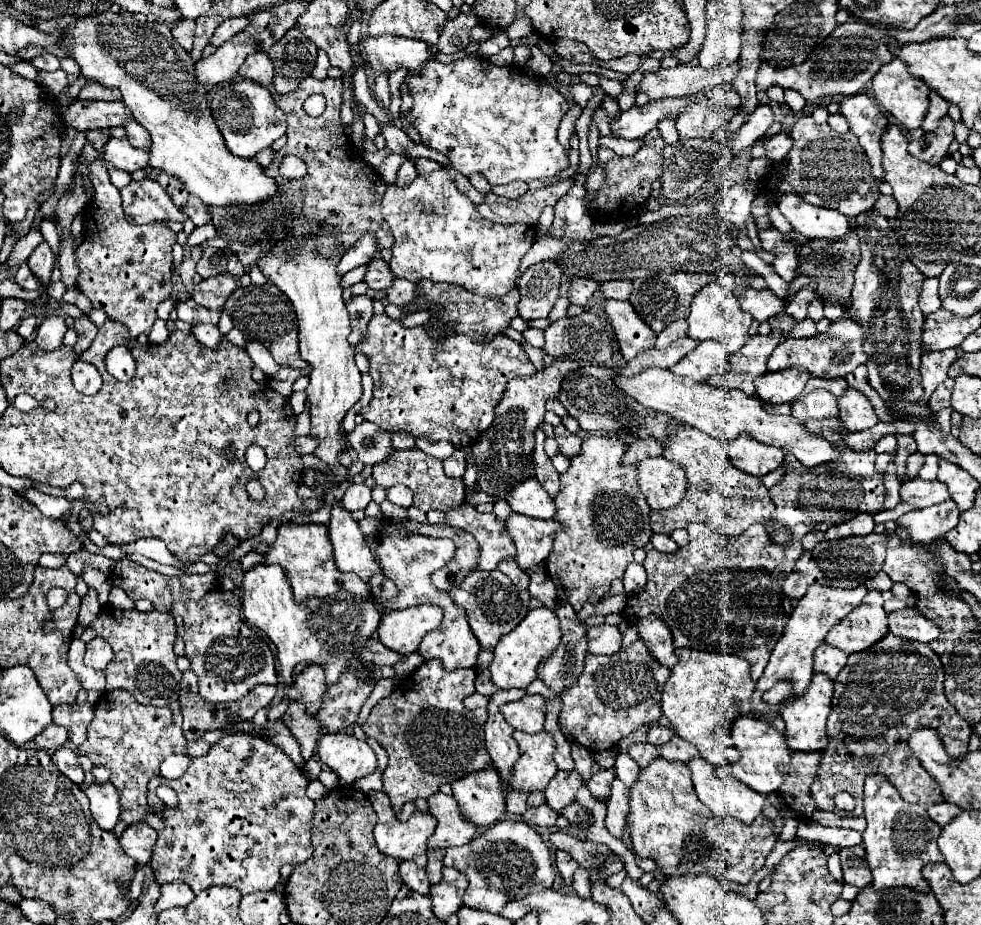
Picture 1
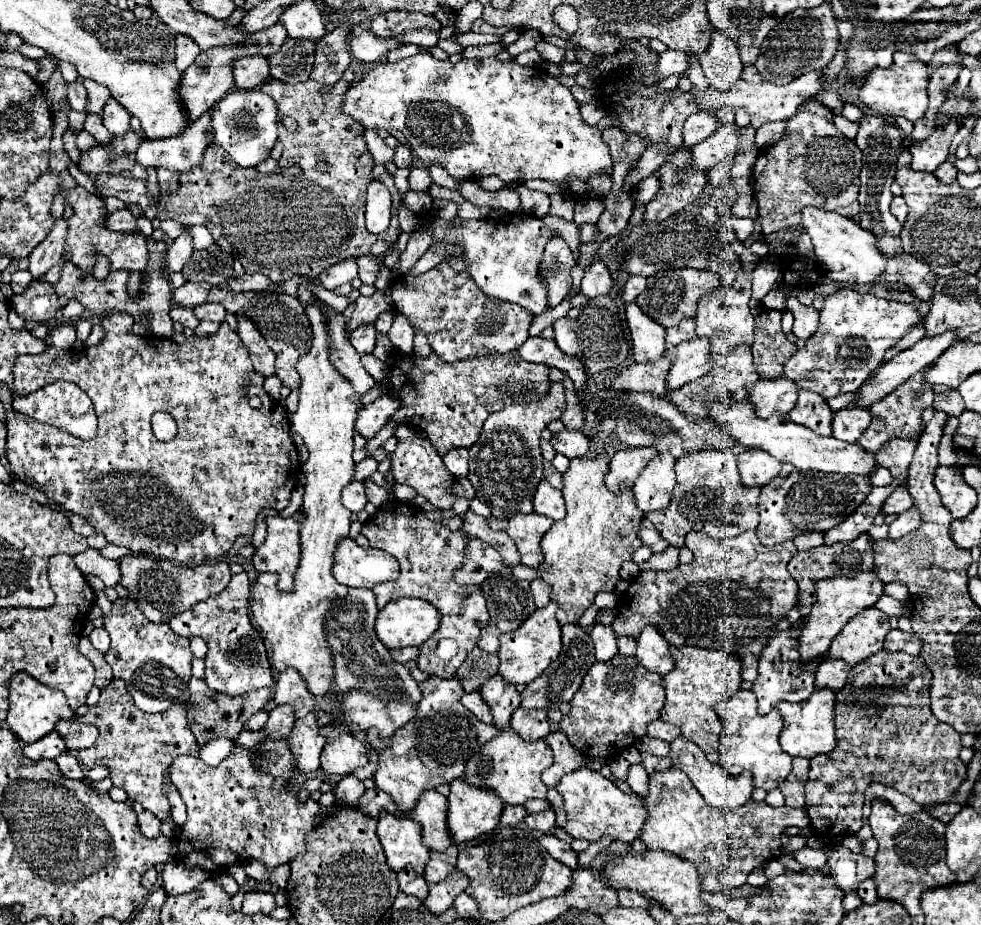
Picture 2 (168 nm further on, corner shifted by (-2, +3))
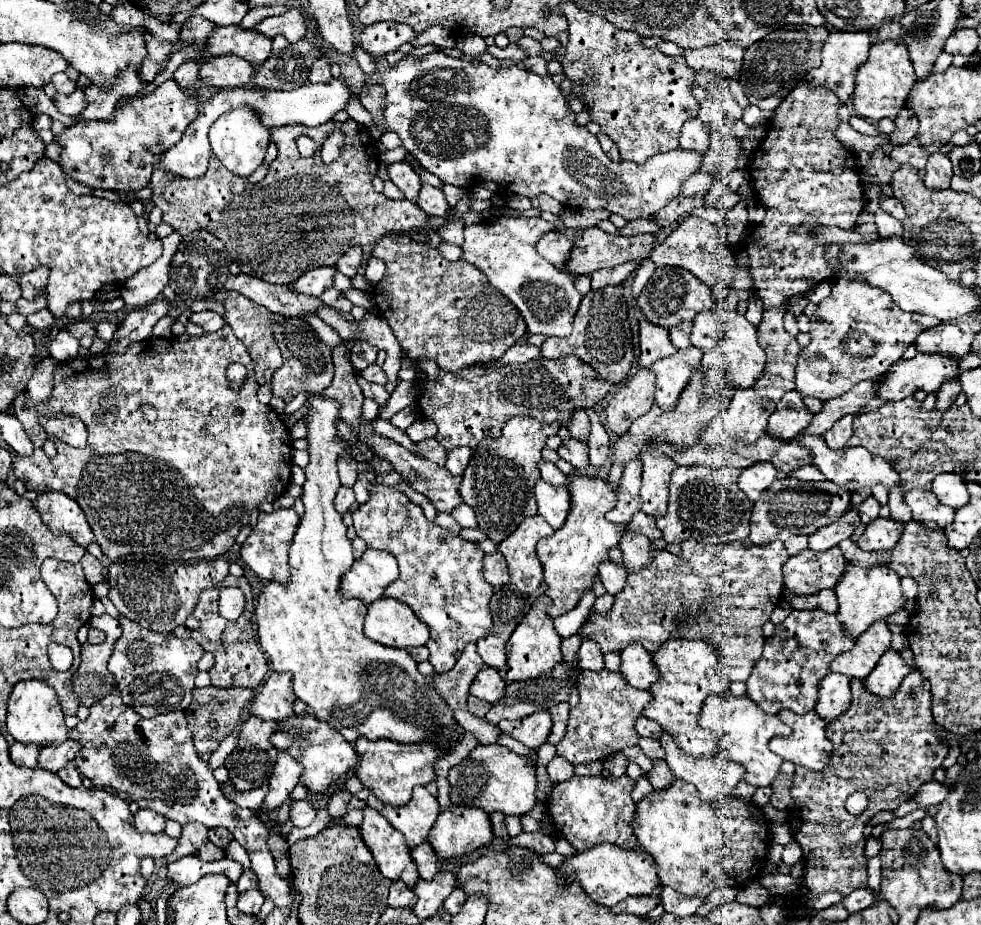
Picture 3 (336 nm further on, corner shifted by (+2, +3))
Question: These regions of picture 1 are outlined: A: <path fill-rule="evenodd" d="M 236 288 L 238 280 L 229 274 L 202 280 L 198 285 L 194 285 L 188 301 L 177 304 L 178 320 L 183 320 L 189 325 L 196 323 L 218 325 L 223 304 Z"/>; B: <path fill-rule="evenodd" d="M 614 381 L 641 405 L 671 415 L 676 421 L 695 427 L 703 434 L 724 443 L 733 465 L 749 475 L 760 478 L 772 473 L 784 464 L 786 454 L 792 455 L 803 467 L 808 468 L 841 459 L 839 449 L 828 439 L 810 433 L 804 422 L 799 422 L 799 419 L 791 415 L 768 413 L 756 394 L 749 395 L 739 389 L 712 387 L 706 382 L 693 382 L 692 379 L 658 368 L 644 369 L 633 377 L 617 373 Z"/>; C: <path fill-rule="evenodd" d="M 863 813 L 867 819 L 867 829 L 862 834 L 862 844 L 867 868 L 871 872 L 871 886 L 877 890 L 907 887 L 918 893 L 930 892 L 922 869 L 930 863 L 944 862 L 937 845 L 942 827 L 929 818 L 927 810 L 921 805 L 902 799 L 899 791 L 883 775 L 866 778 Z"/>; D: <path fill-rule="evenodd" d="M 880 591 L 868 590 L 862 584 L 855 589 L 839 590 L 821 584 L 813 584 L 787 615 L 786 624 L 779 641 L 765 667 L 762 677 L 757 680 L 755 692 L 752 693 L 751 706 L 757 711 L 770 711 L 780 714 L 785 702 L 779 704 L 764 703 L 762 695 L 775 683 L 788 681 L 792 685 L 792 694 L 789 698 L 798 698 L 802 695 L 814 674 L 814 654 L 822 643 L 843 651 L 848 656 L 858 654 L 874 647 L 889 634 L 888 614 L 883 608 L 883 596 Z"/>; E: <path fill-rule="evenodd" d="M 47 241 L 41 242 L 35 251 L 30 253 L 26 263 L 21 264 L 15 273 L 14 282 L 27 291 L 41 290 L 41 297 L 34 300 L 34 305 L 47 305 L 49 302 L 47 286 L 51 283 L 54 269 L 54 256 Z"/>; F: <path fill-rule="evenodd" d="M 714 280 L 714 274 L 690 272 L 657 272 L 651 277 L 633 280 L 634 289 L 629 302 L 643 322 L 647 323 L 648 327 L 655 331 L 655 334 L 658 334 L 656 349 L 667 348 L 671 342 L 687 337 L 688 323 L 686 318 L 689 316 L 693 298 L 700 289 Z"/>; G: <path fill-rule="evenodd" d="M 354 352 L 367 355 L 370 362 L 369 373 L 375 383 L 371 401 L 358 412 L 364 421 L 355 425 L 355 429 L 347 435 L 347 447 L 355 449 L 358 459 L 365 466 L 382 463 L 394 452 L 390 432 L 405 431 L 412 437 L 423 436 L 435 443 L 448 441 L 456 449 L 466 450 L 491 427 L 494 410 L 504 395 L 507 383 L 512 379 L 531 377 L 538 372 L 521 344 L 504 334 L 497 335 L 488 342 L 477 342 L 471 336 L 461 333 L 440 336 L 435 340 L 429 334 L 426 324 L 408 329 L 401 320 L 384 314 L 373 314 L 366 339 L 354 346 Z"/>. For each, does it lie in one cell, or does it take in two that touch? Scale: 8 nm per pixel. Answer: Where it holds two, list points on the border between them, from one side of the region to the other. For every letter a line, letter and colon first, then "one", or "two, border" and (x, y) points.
A: two, border (190, 299), (192, 298), (200, 305), (220, 312)
B: two, border (725, 445), (737, 436), (749, 435), (767, 445), (777, 446), (785, 454)
C: one
D: two, border (868, 590), (860, 603), (827, 633), (823, 639), (824, 642)
E: two, border (26, 263), (40, 283), (40, 289)
F: two, border (685, 319), (672, 320), (657, 333)
G: two, border (364, 420), (374, 422), (389, 432)

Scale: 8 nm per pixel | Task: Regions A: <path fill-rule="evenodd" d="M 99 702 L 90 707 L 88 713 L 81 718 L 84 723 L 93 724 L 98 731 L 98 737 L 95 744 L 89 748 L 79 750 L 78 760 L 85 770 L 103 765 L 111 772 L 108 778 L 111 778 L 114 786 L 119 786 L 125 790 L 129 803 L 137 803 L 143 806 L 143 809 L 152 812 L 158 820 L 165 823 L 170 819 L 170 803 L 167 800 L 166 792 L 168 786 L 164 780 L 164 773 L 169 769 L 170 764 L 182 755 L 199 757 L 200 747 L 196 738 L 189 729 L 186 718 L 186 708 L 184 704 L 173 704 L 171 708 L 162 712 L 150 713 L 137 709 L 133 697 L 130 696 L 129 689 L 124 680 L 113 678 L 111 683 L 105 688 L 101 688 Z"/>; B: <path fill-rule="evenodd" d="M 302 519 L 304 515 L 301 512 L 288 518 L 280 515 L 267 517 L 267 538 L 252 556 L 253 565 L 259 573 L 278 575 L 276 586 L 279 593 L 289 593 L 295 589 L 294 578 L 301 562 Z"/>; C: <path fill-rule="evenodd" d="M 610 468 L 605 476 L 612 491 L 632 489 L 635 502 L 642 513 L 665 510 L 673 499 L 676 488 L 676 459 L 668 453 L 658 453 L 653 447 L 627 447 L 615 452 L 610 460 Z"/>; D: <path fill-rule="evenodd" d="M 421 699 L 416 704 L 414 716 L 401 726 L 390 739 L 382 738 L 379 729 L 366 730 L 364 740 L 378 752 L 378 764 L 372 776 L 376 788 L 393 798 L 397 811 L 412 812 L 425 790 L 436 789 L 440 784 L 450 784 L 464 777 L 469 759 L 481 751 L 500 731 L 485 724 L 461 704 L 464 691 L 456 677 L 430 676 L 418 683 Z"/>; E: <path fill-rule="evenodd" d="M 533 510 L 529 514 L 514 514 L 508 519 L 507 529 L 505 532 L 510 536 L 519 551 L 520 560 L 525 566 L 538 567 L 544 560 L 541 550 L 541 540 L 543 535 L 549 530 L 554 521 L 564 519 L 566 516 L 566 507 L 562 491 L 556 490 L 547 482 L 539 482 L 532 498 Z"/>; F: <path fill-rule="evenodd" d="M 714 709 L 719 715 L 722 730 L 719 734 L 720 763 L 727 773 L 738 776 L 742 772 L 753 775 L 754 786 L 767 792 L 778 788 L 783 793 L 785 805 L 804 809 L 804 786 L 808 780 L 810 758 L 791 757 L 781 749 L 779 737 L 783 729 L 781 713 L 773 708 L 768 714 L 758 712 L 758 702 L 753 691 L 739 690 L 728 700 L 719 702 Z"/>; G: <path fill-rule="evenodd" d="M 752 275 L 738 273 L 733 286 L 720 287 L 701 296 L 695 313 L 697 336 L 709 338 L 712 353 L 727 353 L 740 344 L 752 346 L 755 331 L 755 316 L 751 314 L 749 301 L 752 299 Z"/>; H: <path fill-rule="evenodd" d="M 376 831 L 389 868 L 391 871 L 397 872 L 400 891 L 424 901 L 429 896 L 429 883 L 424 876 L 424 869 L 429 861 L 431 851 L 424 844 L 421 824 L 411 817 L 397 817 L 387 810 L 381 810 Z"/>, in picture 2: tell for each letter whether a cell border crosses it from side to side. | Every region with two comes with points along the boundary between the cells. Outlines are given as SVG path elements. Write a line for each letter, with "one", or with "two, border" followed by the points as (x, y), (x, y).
A: one
B: one
C: two, border (658, 455), (636, 476), (631, 485), (632, 488)
D: one
E: two, border (532, 511), (547, 515), (553, 521)
F: two, border (792, 757), (790, 771), (778, 787)
G: one
H: two, border (397, 872), (402, 867), (410, 866), (417, 873), (423, 875)

